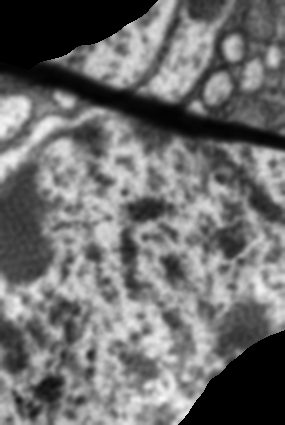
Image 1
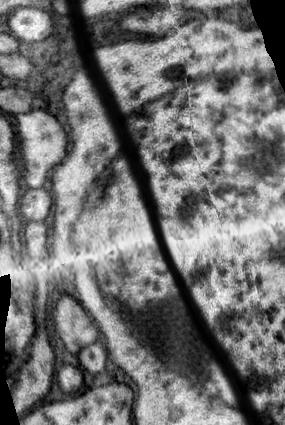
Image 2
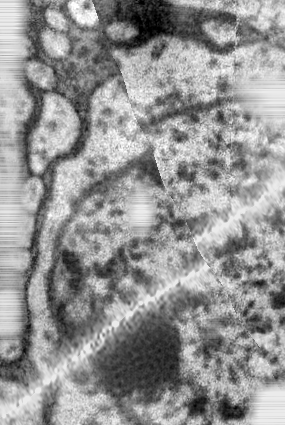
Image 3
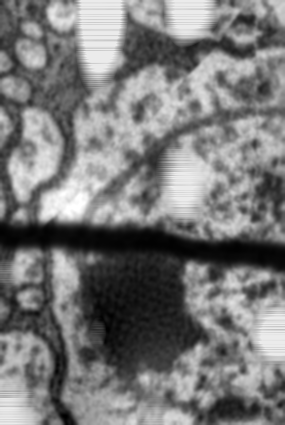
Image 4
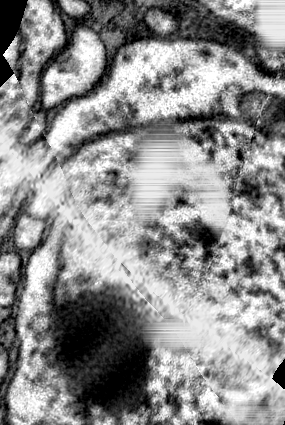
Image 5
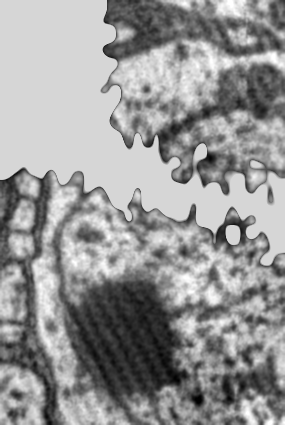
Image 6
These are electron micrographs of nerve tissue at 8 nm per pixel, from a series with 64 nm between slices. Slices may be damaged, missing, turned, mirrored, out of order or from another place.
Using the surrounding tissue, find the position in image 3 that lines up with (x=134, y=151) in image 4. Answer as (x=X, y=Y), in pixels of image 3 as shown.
(x=124, y=156)

